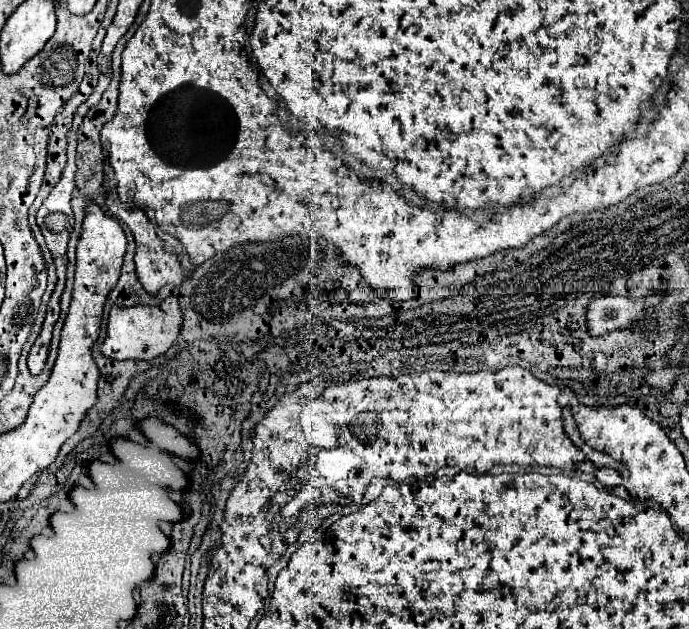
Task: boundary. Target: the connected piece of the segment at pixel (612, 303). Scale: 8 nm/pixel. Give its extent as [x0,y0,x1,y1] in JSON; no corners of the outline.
[587,295,659,337]

